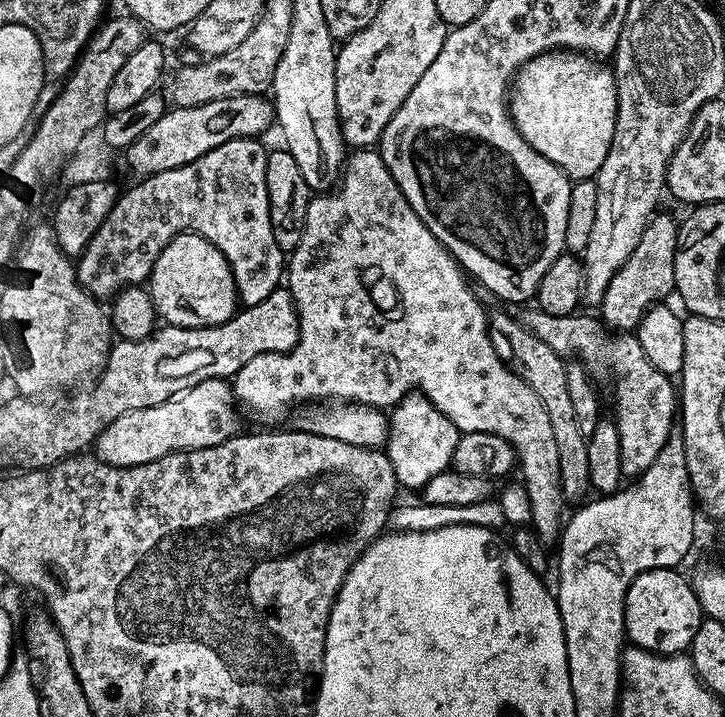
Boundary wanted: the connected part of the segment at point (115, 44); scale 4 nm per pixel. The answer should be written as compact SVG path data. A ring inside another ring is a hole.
M131 14L123 15L116 16L113 20L105 19L98 30L92 33L87 48L76 61L76 67L63 81L64 89L45 110L32 141L24 149L21 147L17 151L10 173L11 179L16 179L20 184L36 184L43 176L50 175L56 167L57 171L74 154L78 142L85 137L86 132L105 119L108 112L106 90L110 90L114 74L122 70L126 58L130 58L130 54L134 54L134 50L138 50L138 46L142 46L146 39L146 25Z

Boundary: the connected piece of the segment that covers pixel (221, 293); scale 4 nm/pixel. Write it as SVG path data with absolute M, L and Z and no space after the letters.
M196 232L178 233L158 254L150 291L157 317L174 328L209 328L232 319L238 311L238 285L227 255Z

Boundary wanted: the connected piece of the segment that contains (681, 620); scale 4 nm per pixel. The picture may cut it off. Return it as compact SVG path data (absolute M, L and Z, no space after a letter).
M655 568L638 574L638 578L630 582L630 590L626 590L624 631L635 647L658 652L661 656L684 654L691 649L702 609L689 577L678 573L676 568Z

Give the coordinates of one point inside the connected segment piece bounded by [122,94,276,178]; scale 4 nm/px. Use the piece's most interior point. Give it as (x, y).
(181, 135)

